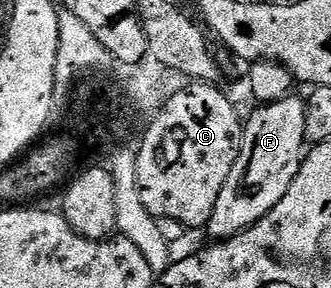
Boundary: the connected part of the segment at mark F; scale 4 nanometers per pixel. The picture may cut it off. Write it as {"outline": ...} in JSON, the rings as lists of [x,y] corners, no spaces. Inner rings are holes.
{"outline":[[[289,96],[277,102],[257,105],[257,110],[249,118],[247,115],[238,160],[234,160],[234,168],[230,168],[226,188],[222,188],[218,204],[214,204],[214,212],[206,227],[209,239],[223,240],[241,234],[246,228],[258,224],[258,220],[262,220],[262,216],[270,213],[274,204],[286,196],[300,163],[304,161],[304,104],[303,97]]]}

